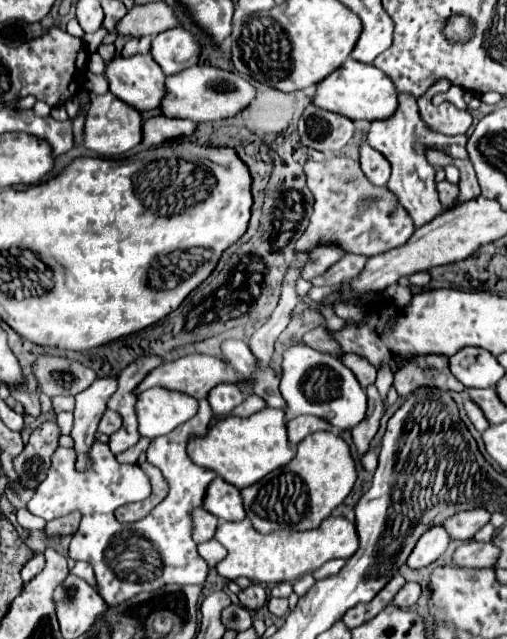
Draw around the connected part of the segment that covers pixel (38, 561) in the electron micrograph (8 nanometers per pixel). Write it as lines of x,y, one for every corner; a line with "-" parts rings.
42,553
42,555
34,555
34,557
24,565
24,569
22,569
22,579
24,579
24,583
28,583
34,575
38,575
38,573
44,569
44,563
46,563
44,553

